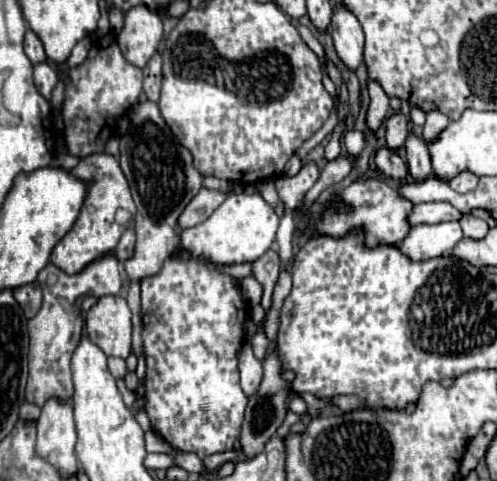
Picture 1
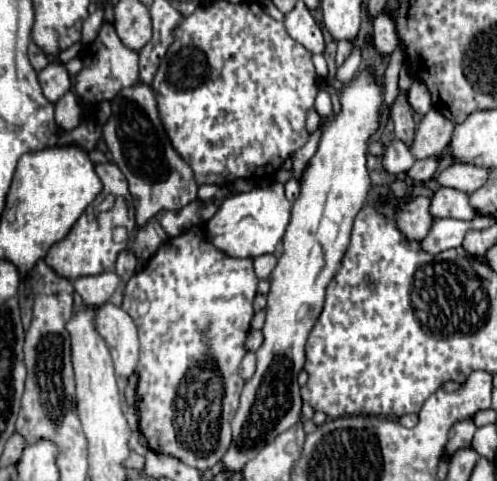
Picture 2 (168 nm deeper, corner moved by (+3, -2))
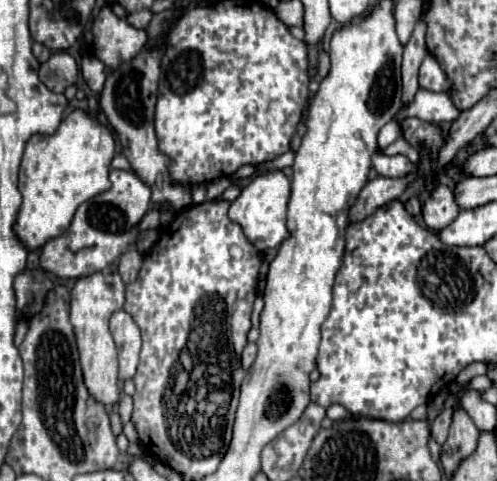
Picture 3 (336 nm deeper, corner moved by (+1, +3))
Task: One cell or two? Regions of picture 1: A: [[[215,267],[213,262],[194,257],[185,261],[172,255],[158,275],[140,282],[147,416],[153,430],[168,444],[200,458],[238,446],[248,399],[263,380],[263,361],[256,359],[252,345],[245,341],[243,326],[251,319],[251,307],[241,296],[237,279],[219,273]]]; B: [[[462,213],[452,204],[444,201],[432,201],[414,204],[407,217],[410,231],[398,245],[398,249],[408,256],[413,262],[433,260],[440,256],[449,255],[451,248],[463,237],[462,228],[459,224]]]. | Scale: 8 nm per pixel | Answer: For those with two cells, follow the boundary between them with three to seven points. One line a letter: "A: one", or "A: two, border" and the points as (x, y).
A: two, border (246, 342), (238, 351), (238, 375), (241, 390), (248, 397)
B: two, border (458, 221), (447, 220), (439, 223), (419, 223), (411, 227)

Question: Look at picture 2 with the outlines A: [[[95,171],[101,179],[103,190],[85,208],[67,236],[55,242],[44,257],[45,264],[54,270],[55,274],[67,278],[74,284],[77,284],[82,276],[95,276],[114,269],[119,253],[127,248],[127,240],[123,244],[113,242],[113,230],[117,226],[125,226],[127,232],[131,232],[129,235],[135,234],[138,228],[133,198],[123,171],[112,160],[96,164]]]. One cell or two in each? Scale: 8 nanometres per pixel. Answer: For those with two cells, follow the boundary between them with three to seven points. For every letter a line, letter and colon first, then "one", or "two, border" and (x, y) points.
A: one

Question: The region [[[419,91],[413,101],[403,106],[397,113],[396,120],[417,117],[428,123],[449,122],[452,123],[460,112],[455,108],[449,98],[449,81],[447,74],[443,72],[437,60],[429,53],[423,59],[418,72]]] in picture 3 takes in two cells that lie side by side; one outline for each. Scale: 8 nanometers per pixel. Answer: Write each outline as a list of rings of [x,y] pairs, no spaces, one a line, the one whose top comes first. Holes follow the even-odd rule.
[[[429,53],[423,59],[418,72],[418,84],[420,89],[431,92],[448,92],[449,81],[447,74],[443,72],[437,60]]]
[[[419,89],[413,101],[399,110],[396,120],[402,121],[404,118],[417,117],[432,124],[443,121],[452,123],[459,115],[460,112],[451,102],[448,92]]]

